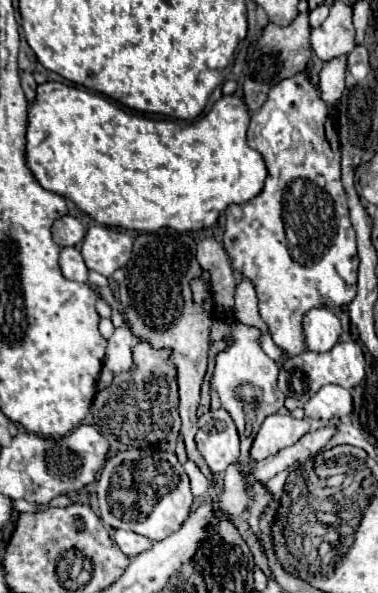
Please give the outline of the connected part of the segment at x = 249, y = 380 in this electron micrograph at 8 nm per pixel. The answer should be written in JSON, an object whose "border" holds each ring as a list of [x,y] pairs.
{"border":[[[234,322],[232,324],[234,344],[216,356],[216,370],[212,376],[212,388],[218,392],[222,408],[228,410],[240,434],[240,456],[237,459],[239,461],[236,461],[238,463],[248,463],[251,460],[249,446],[244,445],[252,445],[264,418],[276,414],[284,406],[284,398],[286,398],[282,396],[282,392],[278,392],[276,386],[278,366],[262,352],[262,348],[258,346],[258,336],[260,336],[258,328],[250,328],[244,326],[242,322]]]}

